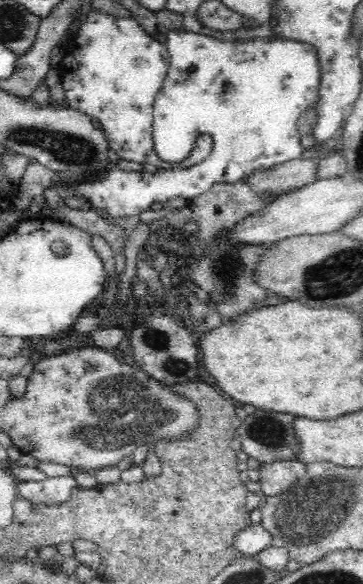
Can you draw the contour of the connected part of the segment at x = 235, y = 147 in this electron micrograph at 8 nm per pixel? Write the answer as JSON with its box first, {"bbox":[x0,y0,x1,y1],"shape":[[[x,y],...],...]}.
{"bbox":[72,27,321,218],"shape":[[[183,27],[168,31],[165,44],[170,54],[168,76],[153,104],[153,140],[156,153],[160,159],[169,163],[180,162],[190,156],[200,135],[210,134],[213,138],[211,156],[193,167],[188,167],[188,174],[170,174],[168,186],[172,190],[136,190],[136,182],[132,182],[132,170],[124,171],[117,167],[105,170],[96,180],[86,179],[72,186],[74,196],[87,200],[91,209],[100,216],[108,214],[114,218],[126,218],[150,210],[154,202],[165,203],[180,196],[190,200],[208,192],[214,184],[242,181],[245,176],[250,176],[258,169],[269,169],[300,158],[305,150],[296,122],[319,96],[321,69],[318,52],[313,45],[283,37],[274,40],[263,40],[260,37],[246,42],[235,42],[197,34]]]}

